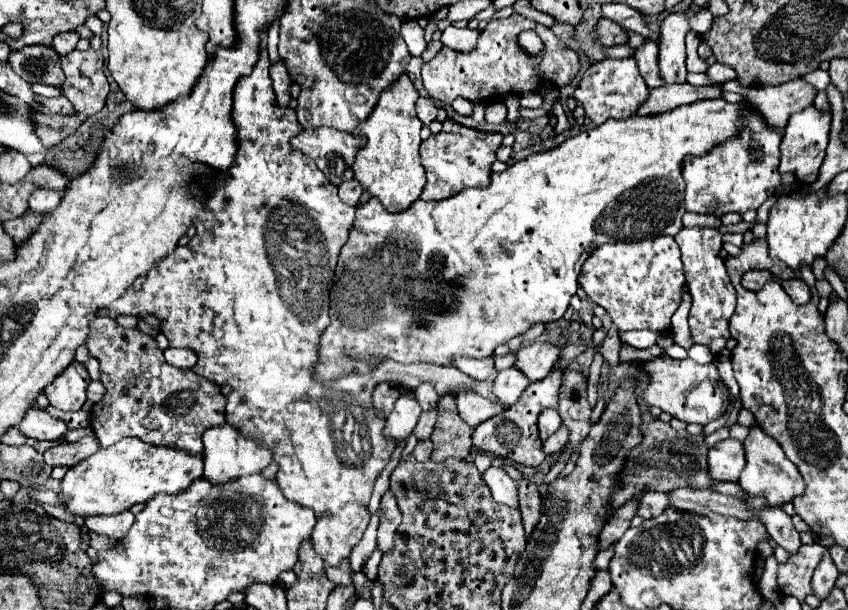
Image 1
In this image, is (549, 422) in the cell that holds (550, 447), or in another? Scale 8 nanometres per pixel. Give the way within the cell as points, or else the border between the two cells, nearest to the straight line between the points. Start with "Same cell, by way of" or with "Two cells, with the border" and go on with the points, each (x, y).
Two cells, with the border (542, 441), (547, 440), (547, 438), (549, 438), (549, 436), (552, 436), (555, 432), (557, 432), (557, 430), (562, 425)

